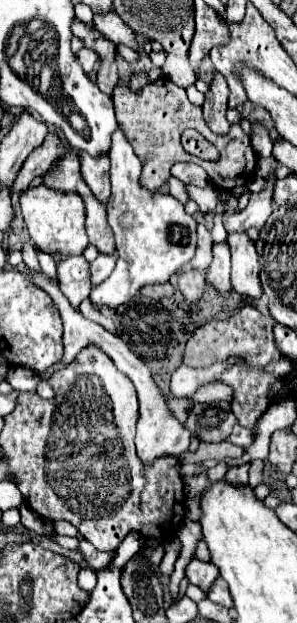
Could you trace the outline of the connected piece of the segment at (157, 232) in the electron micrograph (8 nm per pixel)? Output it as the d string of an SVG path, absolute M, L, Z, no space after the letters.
M123 129L111 137L111 197L107 215L117 243L117 267L97 287L91 289L91 301L103 307L127 303L143 285L167 283L173 273L179 273L191 263L197 247L197 221L185 213L185 207L171 195L151 193L139 185L141 161L133 153Z

